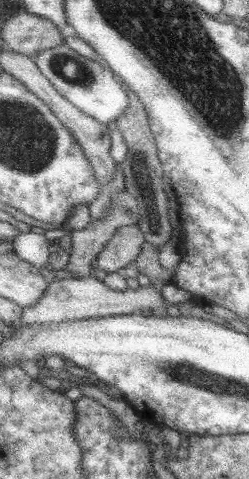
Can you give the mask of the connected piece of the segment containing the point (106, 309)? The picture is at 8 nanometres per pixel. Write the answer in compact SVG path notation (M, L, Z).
M93 275L86 278L77 279L58 279L50 282L48 288L46 288L45 295L41 297L41 300L37 301L37 304L23 308L23 315L20 323L17 325L34 325L35 323L62 323L64 321L78 321L82 319L88 319L90 317L110 317L119 315L130 315L134 312L139 312L142 309L148 308L151 310L155 307L168 307L174 304L166 304L162 293L154 286L142 286L138 289L128 289L124 291L116 291L111 287L108 287L104 281L96 279Z

